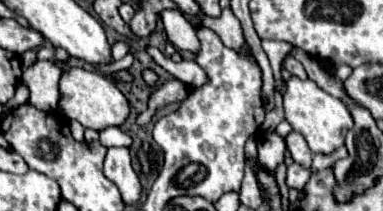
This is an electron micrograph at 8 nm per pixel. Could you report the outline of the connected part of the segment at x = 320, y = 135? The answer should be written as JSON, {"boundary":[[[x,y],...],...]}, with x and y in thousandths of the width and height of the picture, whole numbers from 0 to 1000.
{"boundary":[[[757,365],[747,384],[742,545],[747,545],[752,583],[794,640],[794,659],[799,659],[815,725],[862,725],[862,716],[893,697],[898,687],[898,640],[919,602],[919,545],[909,536],[903,498],[888,469],[877,469],[877,460],[856,450],[851,431],[841,431],[809,374],[789,384],[778,365]]]}

